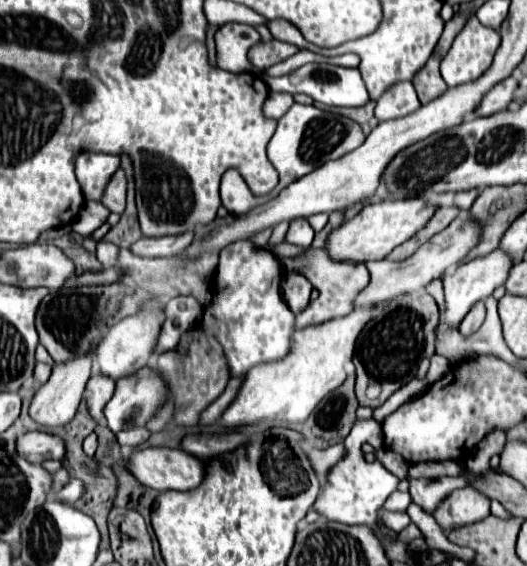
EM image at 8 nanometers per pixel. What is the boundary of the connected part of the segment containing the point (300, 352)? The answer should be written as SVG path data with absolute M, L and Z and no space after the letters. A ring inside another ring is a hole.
M377 305L355 307L341 319L329 319L327 323L319 323L315 327L297 329L291 335L291 349L283 359L255 365L247 373L237 399L229 405L219 423L225 427L251 425L263 419L303 423L317 403L345 381L345 363L353 359L357 337L373 319L373 309L377 309Z

